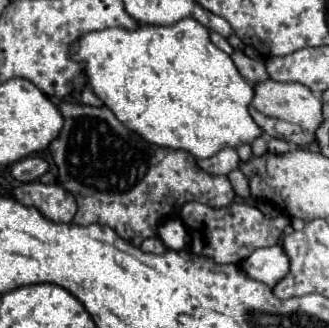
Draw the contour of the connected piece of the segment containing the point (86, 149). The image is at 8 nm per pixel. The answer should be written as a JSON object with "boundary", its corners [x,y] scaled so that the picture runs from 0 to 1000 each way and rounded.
{"boundary":[[[228,314],[179,320],[198,381],[149,442],[179,515],[173,558],[222,588],[234,613],[234,686],[325,686],[386,741],[422,753],[447,723],[477,716],[483,668],[550,643],[574,613],[647,613],[647,637],[714,613],[714,582],[690,540],[641,540],[605,515],[581,466],[495,454],[398,405],[325,326]]]}

